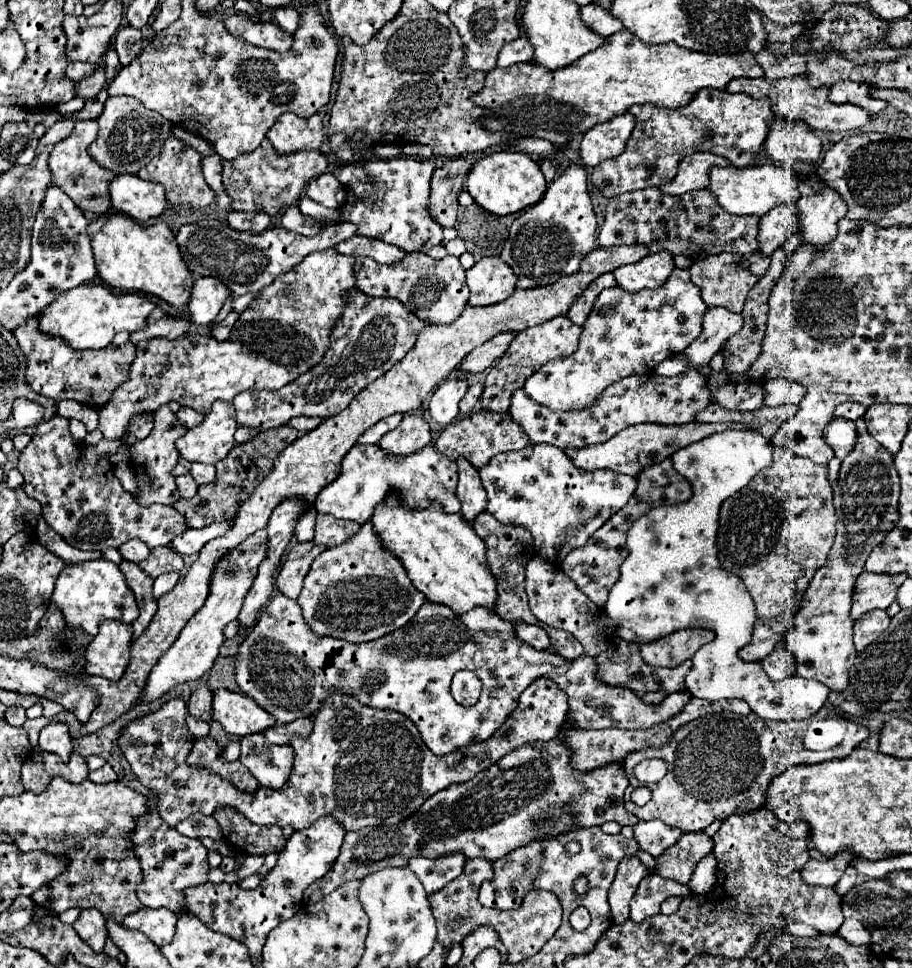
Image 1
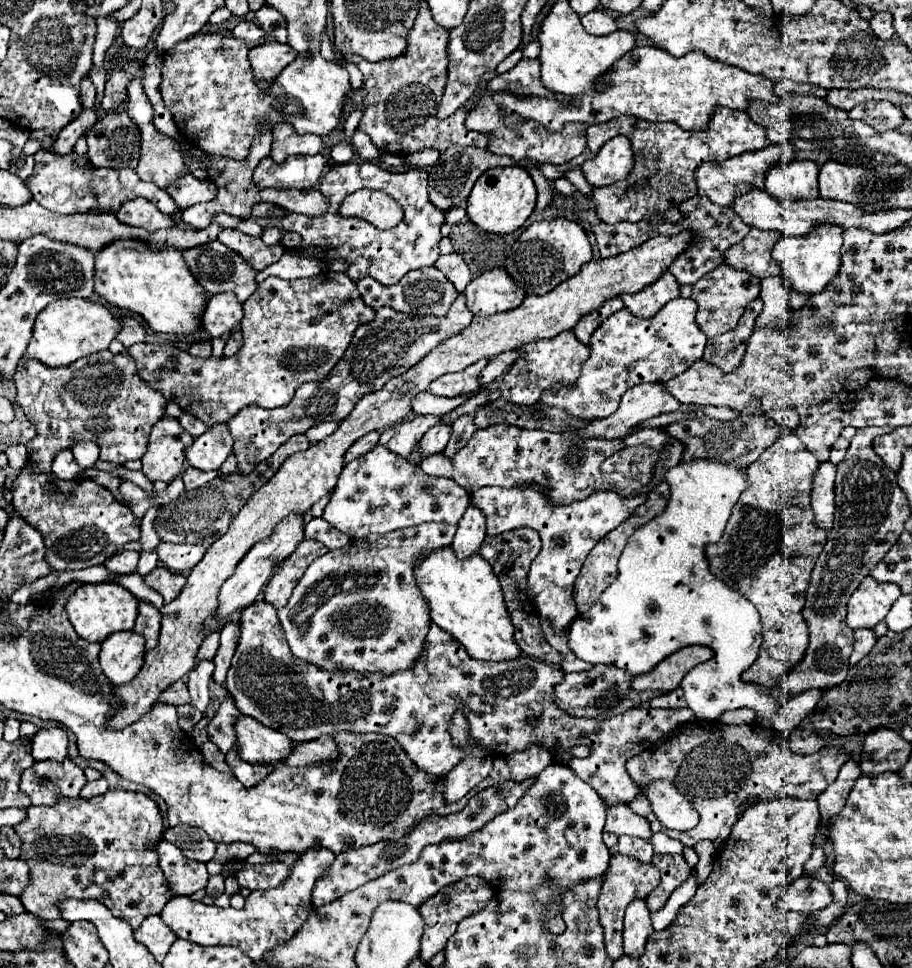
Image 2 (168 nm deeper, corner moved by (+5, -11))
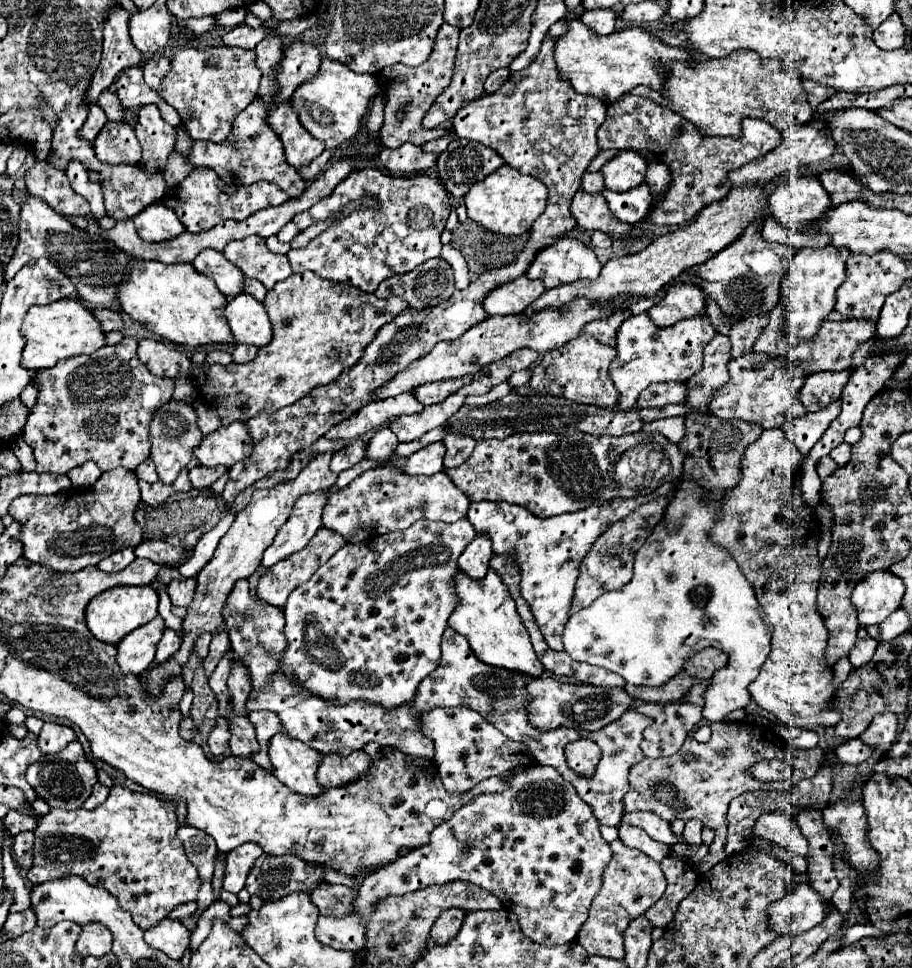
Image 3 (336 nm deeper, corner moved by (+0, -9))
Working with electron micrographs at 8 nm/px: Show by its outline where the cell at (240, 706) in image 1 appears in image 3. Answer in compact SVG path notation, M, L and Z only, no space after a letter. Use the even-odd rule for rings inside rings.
M277 732L269 740L267 748L271 758L271 774L281 784L299 794L315 796L321 792L321 786L315 782L315 766L319 766L321 758L317 750L283 732Z

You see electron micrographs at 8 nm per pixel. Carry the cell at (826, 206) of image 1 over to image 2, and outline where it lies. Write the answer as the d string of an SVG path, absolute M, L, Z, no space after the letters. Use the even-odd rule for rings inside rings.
M818 226L804 238L780 236L772 256L782 266L782 278L798 294L820 294L840 270L840 248L842 248L842 228L838 226Z

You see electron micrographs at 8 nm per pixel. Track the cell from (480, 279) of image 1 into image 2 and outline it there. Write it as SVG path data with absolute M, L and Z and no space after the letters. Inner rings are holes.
M488 270L474 278L466 290L466 304L474 316L492 316L514 310L526 298L524 288L516 286L506 270Z

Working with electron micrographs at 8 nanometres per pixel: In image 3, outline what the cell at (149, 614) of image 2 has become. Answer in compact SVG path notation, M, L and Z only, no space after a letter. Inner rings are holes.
M165 628L163 638L161 638L159 646L157 646L155 662L165 662L167 658L171 658L171 654L175 654L175 650L179 650L179 642L181 642L181 638L175 634L175 630Z

